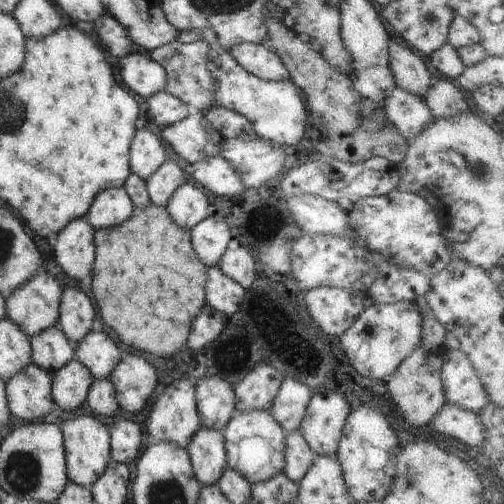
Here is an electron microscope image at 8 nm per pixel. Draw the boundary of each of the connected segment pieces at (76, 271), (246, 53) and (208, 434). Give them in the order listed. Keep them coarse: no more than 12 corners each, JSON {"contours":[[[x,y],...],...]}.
{"contours":[[[86,216],[51,239],[54,258],[72,280],[94,264],[94,230]],[[241,42],[228,51],[246,72],[265,81],[290,79],[279,56]],[[201,427],[187,446],[201,486],[227,466],[223,431]]]}

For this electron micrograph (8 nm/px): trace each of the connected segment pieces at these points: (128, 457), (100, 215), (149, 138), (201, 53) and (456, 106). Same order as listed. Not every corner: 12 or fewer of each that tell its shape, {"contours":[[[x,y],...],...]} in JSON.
{"contours":[[[130,421],[108,429],[112,460],[126,465],[142,454],[142,432]],[[122,188],[100,192],[90,206],[90,224],[112,228],[133,216]],[[135,131],[131,172],[146,181],[166,162],[156,134]],[[205,41],[151,51],[163,89],[193,111],[214,105]],[[432,77],[424,100],[434,118],[470,112],[463,94]]]}

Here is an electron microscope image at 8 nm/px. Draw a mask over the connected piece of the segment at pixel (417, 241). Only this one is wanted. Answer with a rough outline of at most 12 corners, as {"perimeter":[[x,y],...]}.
{"perimeter":[[423,195],[346,212],[363,246],[431,278],[453,259]]}

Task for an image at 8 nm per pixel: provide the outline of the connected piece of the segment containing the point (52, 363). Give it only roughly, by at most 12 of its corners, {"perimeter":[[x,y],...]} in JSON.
{"perimeter":[[58,325],[29,341],[31,362],[50,375],[75,358]]}

